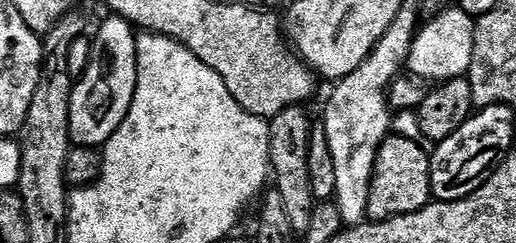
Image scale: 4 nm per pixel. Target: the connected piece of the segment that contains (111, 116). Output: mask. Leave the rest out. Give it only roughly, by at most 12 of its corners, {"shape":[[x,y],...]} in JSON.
{"shape":[[108,18],[68,110],[73,145],[122,126],[136,89],[133,25]]}

